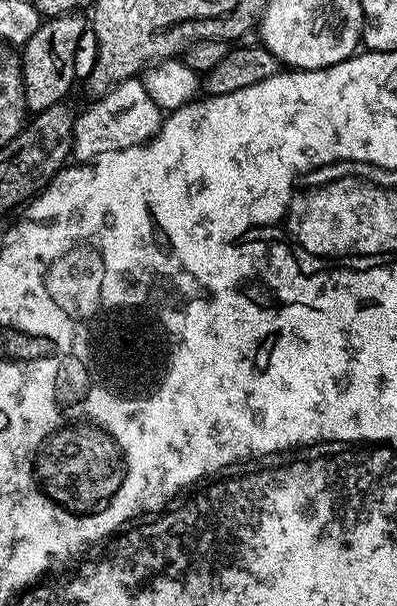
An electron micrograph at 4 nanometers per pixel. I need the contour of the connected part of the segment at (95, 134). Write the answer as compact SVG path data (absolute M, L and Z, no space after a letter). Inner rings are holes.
M133 79L118 83L107 93L97 96L93 105L77 112L72 126L72 157L80 163L91 163L110 151L142 145L160 130L162 111L146 95L143 80Z

